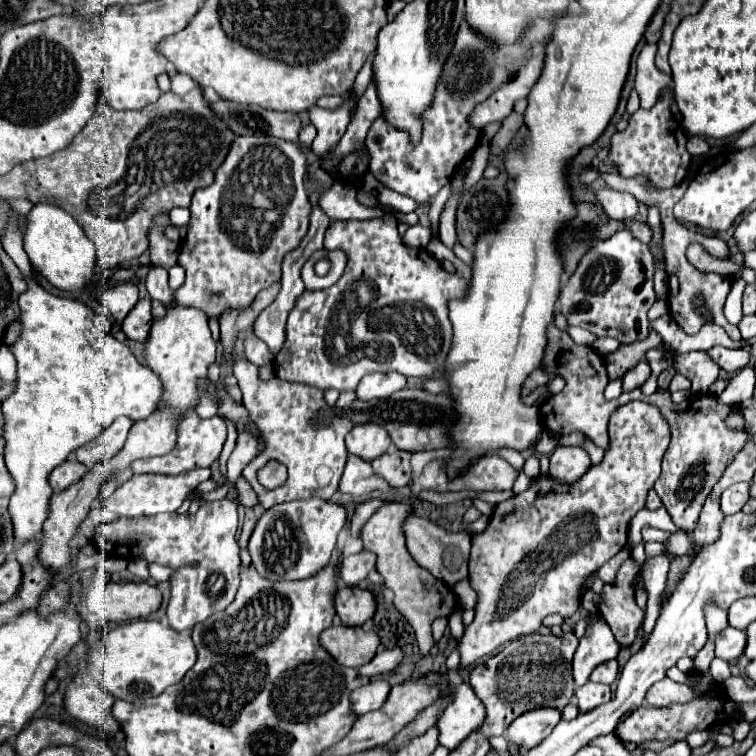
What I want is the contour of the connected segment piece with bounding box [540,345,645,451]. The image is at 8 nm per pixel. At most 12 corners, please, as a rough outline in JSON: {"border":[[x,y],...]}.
{"border":[[592,347],[560,355],[562,395],[542,405],[546,429],[582,433],[606,451],[608,419],[640,389],[602,395],[606,367]]}

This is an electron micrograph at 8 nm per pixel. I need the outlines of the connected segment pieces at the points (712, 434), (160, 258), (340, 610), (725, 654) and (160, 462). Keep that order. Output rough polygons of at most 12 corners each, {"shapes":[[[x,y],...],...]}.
{"shapes":[[[670,393],[648,403],[670,425],[654,489],[690,535],[706,497],[748,441],[728,429],[734,407],[712,395],[676,411]],[[166,213],[156,215],[150,241],[152,263],[174,267],[180,243],[170,241],[164,229],[170,225]],[[340,585],[334,609],[342,625],[372,619],[376,601],[368,589]],[[746,631],[716,637],[716,657],[732,663],[744,653]],[[184,415],[168,455],[132,473],[178,475],[210,467],[226,443],[222,417]]]}

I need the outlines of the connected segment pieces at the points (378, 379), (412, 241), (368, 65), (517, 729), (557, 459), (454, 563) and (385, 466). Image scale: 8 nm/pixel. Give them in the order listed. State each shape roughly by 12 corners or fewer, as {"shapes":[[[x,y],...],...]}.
{"shapes":[[[370,373],[356,387],[362,401],[406,387],[400,373]],[[412,225],[404,235],[408,247],[428,245],[428,227]],[[372,55],[360,69],[354,89],[356,99],[366,91],[372,79]],[[552,707],[526,711],[508,739],[532,749],[562,719]],[[556,447],[550,475],[572,485],[590,469],[582,447]],[[410,515],[414,561],[454,587],[468,577],[470,537]],[[392,447],[370,465],[390,487],[410,483],[412,453]]]}

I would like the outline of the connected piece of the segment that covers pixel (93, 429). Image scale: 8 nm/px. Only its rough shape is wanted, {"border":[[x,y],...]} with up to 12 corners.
{"border":[[28,279],[2,403],[16,541],[48,517],[48,475],[164,393],[94,311]]}

